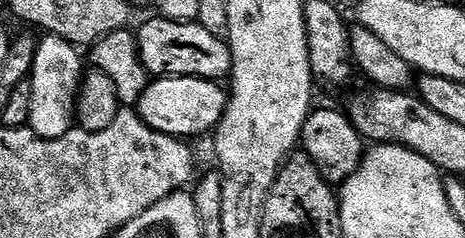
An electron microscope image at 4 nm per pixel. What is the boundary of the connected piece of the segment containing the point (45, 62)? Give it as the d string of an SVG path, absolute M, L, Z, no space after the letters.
M45 34L43 38L44 40L39 40L32 62L32 104L28 121L34 133L38 133L44 139L57 139L74 127L76 97L80 93L82 78L81 52L65 39L59 39L57 35Z

